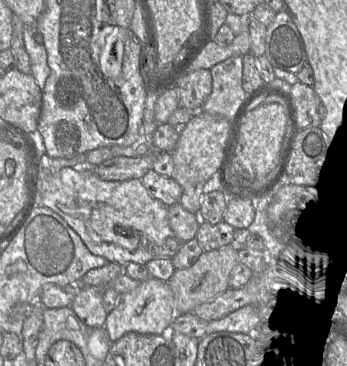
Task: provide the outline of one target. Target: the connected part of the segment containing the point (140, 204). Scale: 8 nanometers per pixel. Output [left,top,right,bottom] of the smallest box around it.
[36,167,184,267]

